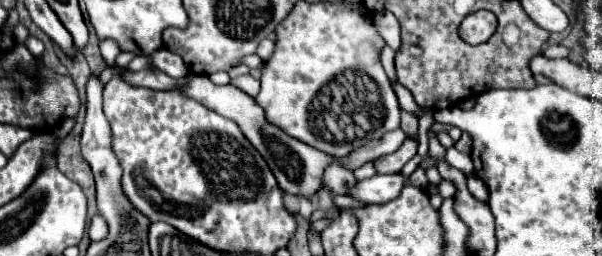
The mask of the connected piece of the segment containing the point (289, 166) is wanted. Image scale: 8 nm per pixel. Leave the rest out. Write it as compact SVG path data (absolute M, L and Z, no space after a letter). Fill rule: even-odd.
M186 75L186 83L182 87L178 87L178 91L184 97L190 97L202 105L206 105L212 111L218 111L222 117L232 119L242 133L246 135L246 139L252 141L252 145L258 149L258 153L266 159L266 163L270 165L272 173L278 179L278 185L282 191L292 193L292 195L314 195L318 193L318 189L322 187L322 173L324 169L332 163L332 157L282 133L282 129L278 129L276 125L270 125L270 121L266 121L266 113L264 109L256 103L254 97L250 97L248 93L244 93L242 89L234 87L234 85L214 85L206 75Z

